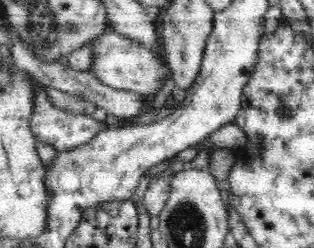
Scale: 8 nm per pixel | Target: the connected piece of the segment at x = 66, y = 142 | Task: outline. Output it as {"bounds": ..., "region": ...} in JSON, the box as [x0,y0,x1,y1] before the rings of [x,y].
{"bounds":[29,85,108,152],"region":[[[44,85],[35,86],[34,108],[29,122],[36,140],[62,152],[86,144],[97,132],[108,127],[105,121],[96,121],[90,115],[54,107],[44,89]]]}

